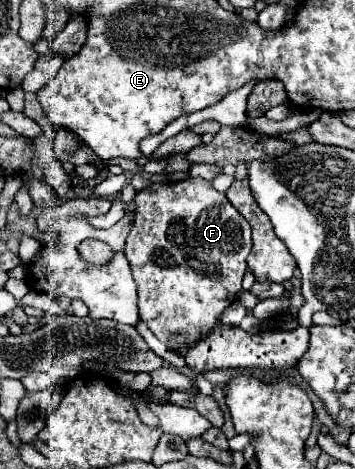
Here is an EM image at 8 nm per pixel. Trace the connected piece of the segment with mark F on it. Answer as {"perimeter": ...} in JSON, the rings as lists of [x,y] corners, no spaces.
{"perimeter":[[[189,177],[175,185],[153,183],[147,189],[137,191],[135,205],[137,213],[127,237],[125,255],[139,293],[139,317],[161,343],[181,335],[183,345],[189,347],[207,329],[211,331],[215,327],[221,313],[241,293],[241,281],[247,269],[245,259],[251,251],[251,227],[245,217],[233,209],[225,193],[217,191],[211,181],[201,177]]]}

